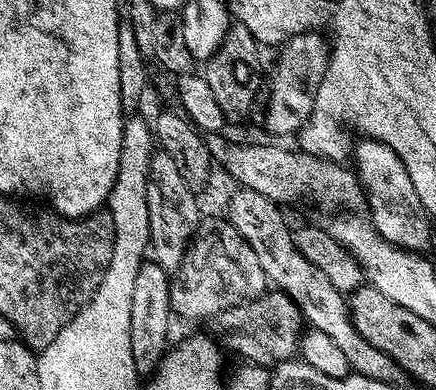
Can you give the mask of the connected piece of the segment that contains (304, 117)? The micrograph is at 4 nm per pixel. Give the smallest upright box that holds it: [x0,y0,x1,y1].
[265,31,329,139]

